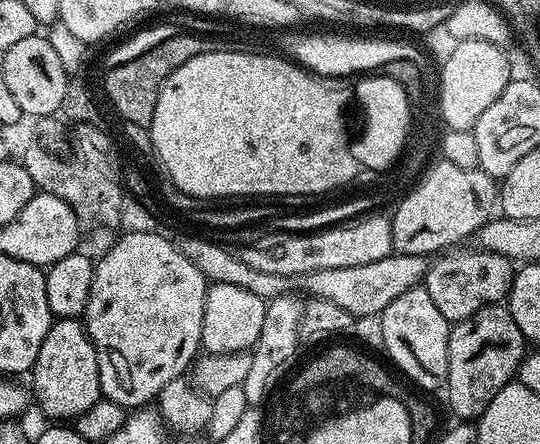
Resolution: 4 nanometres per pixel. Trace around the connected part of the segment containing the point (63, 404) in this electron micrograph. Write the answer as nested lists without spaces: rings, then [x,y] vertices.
[[[81,318],[51,322],[48,337],[44,337],[44,345],[40,345],[40,353],[34,362],[32,378],[37,406],[54,421],[75,420],[103,398],[96,349]]]

